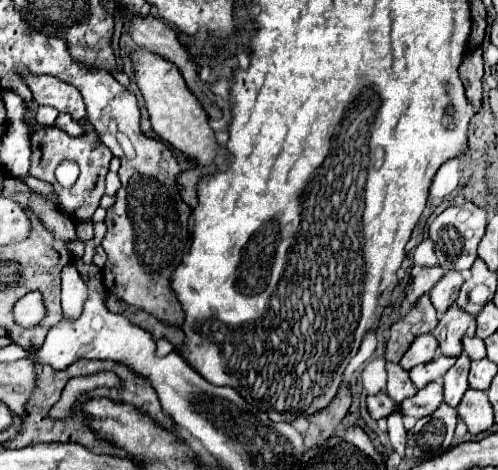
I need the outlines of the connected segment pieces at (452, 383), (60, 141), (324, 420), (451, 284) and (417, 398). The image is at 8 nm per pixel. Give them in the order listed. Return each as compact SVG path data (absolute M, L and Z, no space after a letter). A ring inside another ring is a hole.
M460 355L454 363L454 367L448 369L444 375L444 401L450 407L458 407L464 391L468 389L468 369L470 369L470 359L468 355Z
M28 125L30 127L30 141L32 141L32 151L38 157L38 169L40 171L32 171L30 175L48 181L54 185L56 193L58 193L58 205L64 213L72 215L78 221L90 221L92 213L98 209L100 205L100 197L104 195L104 177L108 173L108 163L112 159L112 151L108 151L108 147L100 145L100 139L96 135L96 131L88 131L82 137L72 137L68 133L64 133L60 127L52 125ZM62 161L76 161L80 167L80 175L78 181L72 187L62 187L56 177L54 177L54 169L62 163Z
M342 383L338 395L330 401L330 405L308 417L310 427L304 435L304 443L324 443L334 433L336 425L344 419L348 407L350 407L350 387Z
M448 271L448 273L430 289L430 299L432 299L432 305L436 307L436 311L444 313L444 311L456 301L462 283L464 283L464 277L460 275L460 271Z
M432 381L424 389L418 389L418 393L410 399L404 399L400 403L400 409L404 415L412 415L416 419L430 415L438 405L442 403L442 383Z

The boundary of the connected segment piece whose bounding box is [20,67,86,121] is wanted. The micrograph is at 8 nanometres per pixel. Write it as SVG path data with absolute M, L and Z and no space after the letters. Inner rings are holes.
M20 67L20 75L24 75L34 99L40 105L50 105L56 107L60 113L70 113L74 121L82 121L86 117L86 107L76 87L50 75L28 75L24 67Z

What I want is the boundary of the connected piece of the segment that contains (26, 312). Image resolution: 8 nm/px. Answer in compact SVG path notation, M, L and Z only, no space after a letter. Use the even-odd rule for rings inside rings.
M39 291L27 293L13 308L14 321L20 327L36 327L46 317L43 296Z

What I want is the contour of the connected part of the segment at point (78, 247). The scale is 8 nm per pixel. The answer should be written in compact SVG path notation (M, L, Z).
M34 195L30 199L30 207L36 211L36 215L42 219L42 223L58 237L68 241L74 257L82 257L84 255L84 243L76 237L76 229L74 229L74 221L66 219L48 199L44 199L42 195Z

